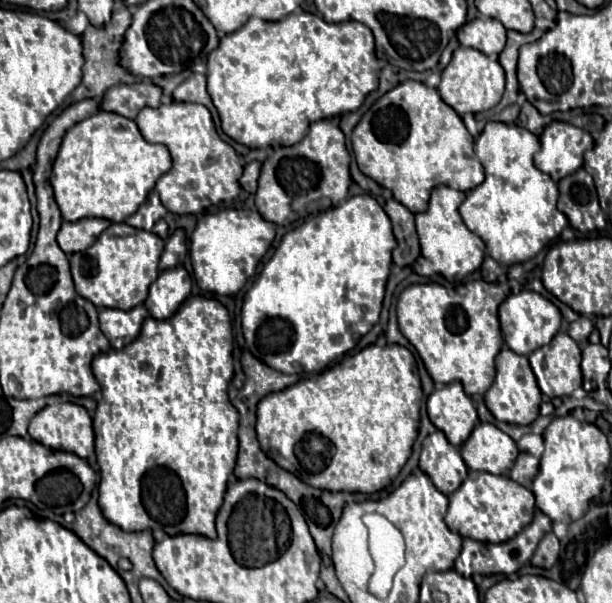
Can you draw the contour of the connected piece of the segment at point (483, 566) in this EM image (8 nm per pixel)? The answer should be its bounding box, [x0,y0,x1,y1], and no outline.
[464,511,552,573]

